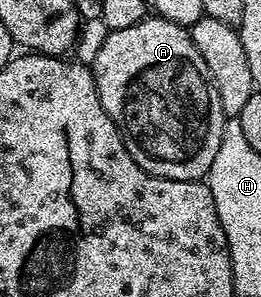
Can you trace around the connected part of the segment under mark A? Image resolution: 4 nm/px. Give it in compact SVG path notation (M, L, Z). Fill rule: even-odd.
M148 16L129 28L112 30L106 36L108 38L100 44L95 54L95 83L101 104L119 125L123 142L133 160L137 160L137 164L153 176L186 182L206 179L211 171L213 156L217 156L217 148L221 148L225 115L221 108L221 96L217 96L209 68L205 60L201 60L201 52L197 52L190 33L169 20Z

